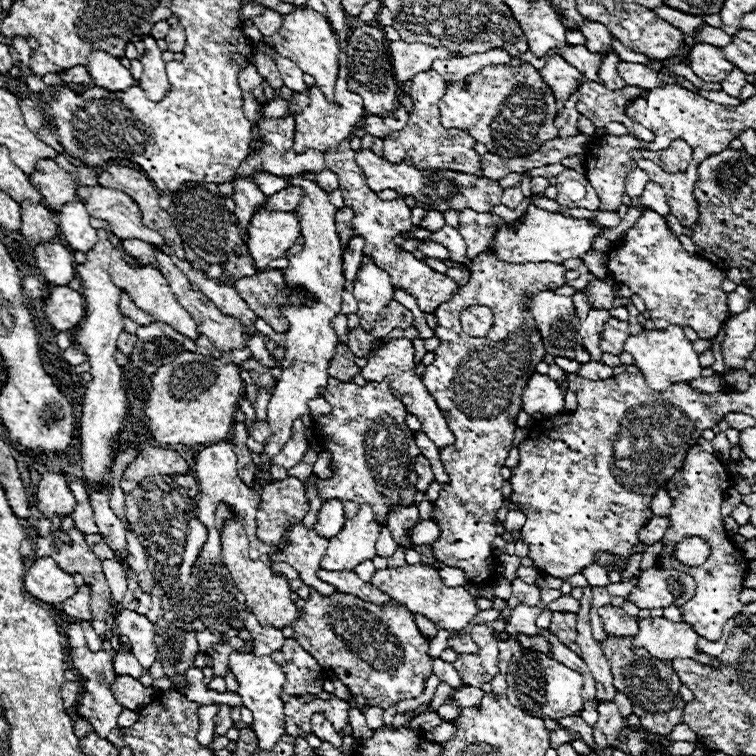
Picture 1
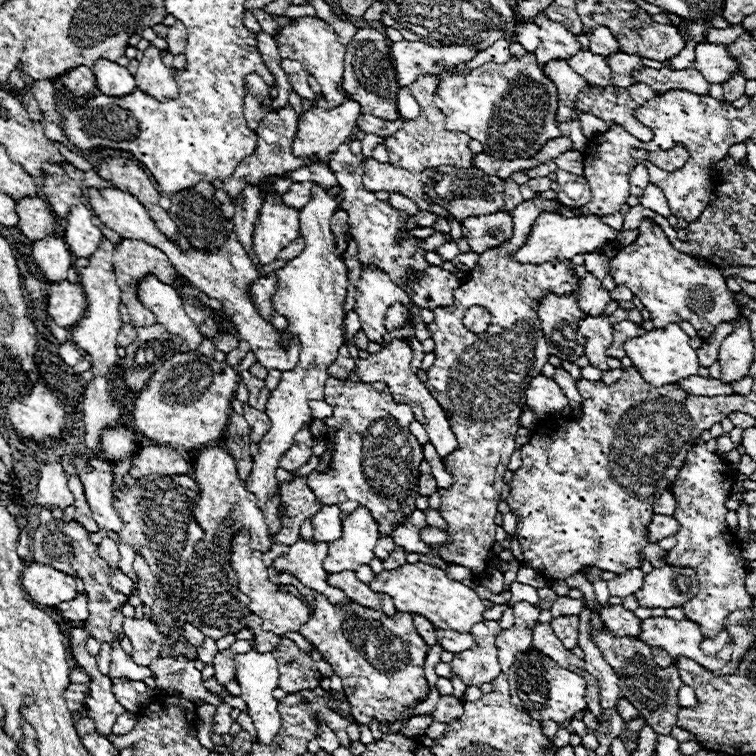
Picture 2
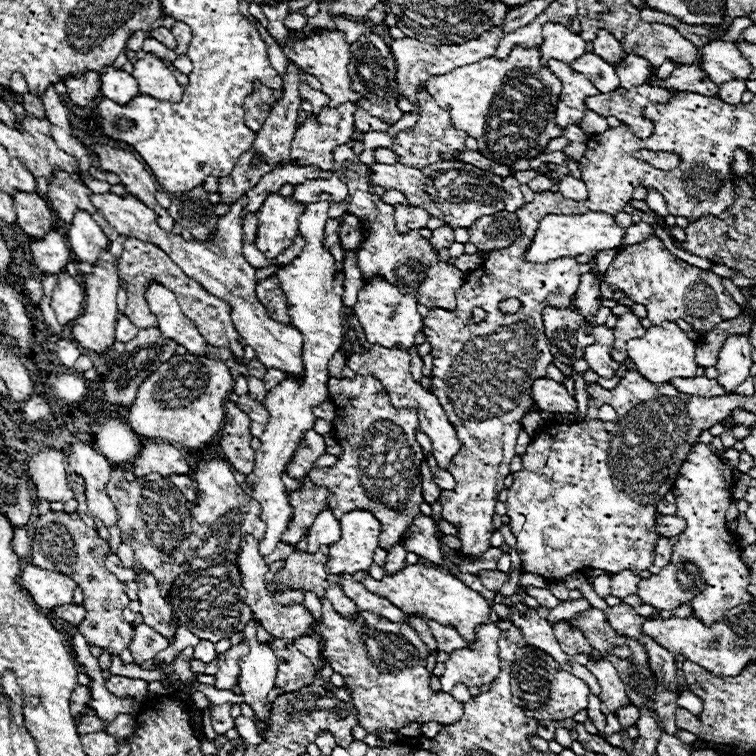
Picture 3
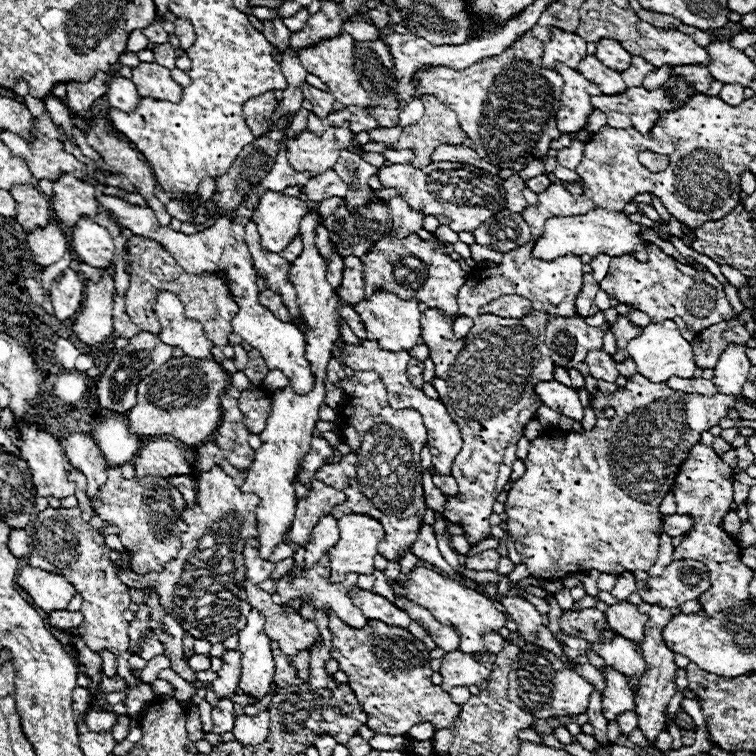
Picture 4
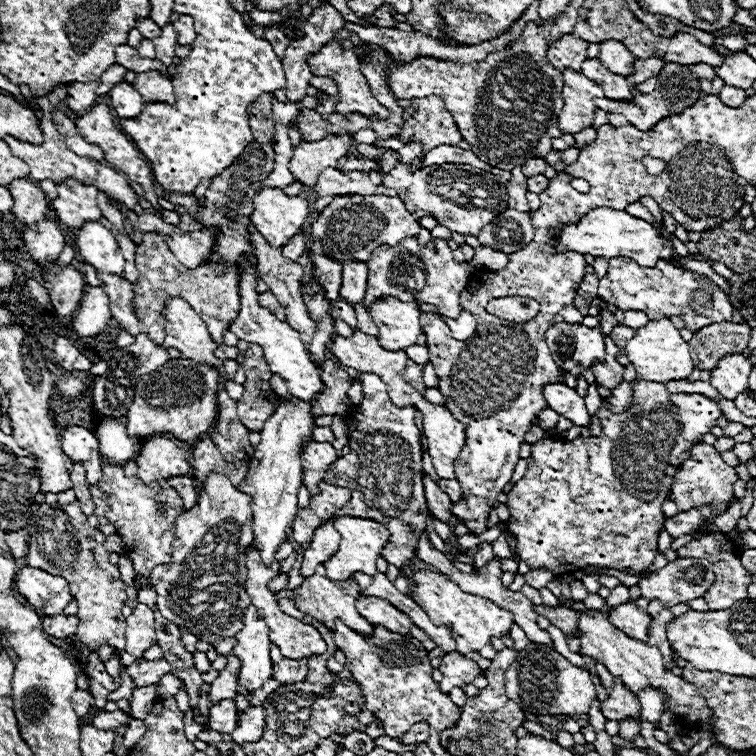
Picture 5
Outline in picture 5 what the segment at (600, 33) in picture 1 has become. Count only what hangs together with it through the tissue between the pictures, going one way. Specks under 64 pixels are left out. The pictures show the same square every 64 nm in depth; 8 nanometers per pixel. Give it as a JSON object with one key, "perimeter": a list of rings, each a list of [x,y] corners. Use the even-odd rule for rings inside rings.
{"perimeter":[[[608,40],[600,44],[600,62],[614,74],[620,74],[624,78],[632,76],[634,72],[634,56],[630,50],[626,50],[626,46],[618,40]]]}

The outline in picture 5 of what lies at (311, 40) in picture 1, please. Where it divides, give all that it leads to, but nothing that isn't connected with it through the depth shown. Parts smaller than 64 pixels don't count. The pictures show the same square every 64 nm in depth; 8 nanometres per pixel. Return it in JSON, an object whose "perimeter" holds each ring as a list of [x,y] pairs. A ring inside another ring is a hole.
{"perimeter":[[[330,42],[326,44],[318,54],[314,54],[310,58],[310,70],[314,70],[314,76],[330,76],[338,82],[338,96],[340,96],[340,102],[348,104],[350,108],[348,110],[342,110],[342,112],[356,112],[356,114],[362,114],[366,118],[372,118],[376,116],[378,120],[386,120],[390,110],[386,110],[386,106],[382,106],[370,92],[370,86],[364,78],[364,74],[360,72],[360,60],[356,58],[350,42],[344,42],[344,44],[338,44],[338,42]]]}

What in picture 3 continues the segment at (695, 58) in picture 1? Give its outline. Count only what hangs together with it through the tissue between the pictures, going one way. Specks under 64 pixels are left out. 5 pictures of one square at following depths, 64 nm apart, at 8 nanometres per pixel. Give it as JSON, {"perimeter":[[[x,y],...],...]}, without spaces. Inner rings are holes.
{"perimeter":[[[716,40],[698,50],[702,50],[700,68],[704,68],[708,78],[716,84],[730,80],[748,80],[748,76],[752,74],[750,62],[742,58],[734,42]]]}

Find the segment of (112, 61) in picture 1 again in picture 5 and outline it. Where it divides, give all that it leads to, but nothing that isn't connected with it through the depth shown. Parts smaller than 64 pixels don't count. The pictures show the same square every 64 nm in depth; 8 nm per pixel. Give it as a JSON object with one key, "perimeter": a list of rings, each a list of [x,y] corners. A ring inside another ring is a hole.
{"perimeter":[[[120,82],[108,94],[110,94],[110,100],[112,100],[114,112],[120,118],[136,118],[136,116],[142,114],[144,100],[142,100],[142,96],[136,92],[136,88],[132,84]]]}

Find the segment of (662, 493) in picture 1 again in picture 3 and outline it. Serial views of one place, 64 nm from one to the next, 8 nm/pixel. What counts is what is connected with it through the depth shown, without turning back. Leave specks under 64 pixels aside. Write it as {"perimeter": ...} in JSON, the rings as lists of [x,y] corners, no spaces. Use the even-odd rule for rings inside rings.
{"perimeter":[[[668,492],[668,494],[658,502],[658,514],[664,514],[664,516],[676,514],[676,502],[674,502],[674,494],[672,494],[672,492]]]}

